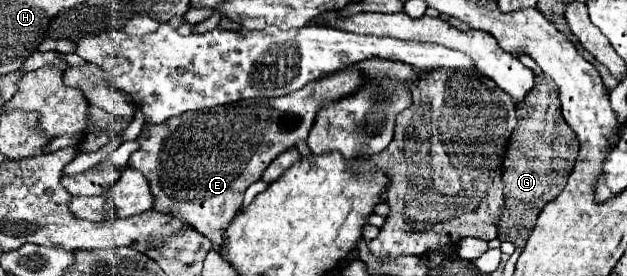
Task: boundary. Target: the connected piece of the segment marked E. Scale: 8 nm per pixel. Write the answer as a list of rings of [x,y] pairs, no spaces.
[[[344,68],[332,76],[310,82],[304,88],[296,90],[294,94],[286,94],[282,98],[252,98],[252,100],[242,100],[226,106],[216,106],[210,110],[186,112],[160,126],[150,126],[150,136],[138,138],[140,150],[130,156],[128,166],[136,168],[148,178],[156,200],[154,210],[186,220],[190,226],[194,226],[194,230],[198,230],[200,234],[204,234],[206,238],[210,238],[220,246],[222,232],[226,230],[234,214],[240,210],[246,188],[252,182],[260,180],[262,172],[278,154],[296,146],[298,140],[308,138],[314,118],[324,104],[358,92],[362,84],[364,84],[364,76],[358,68]]]

